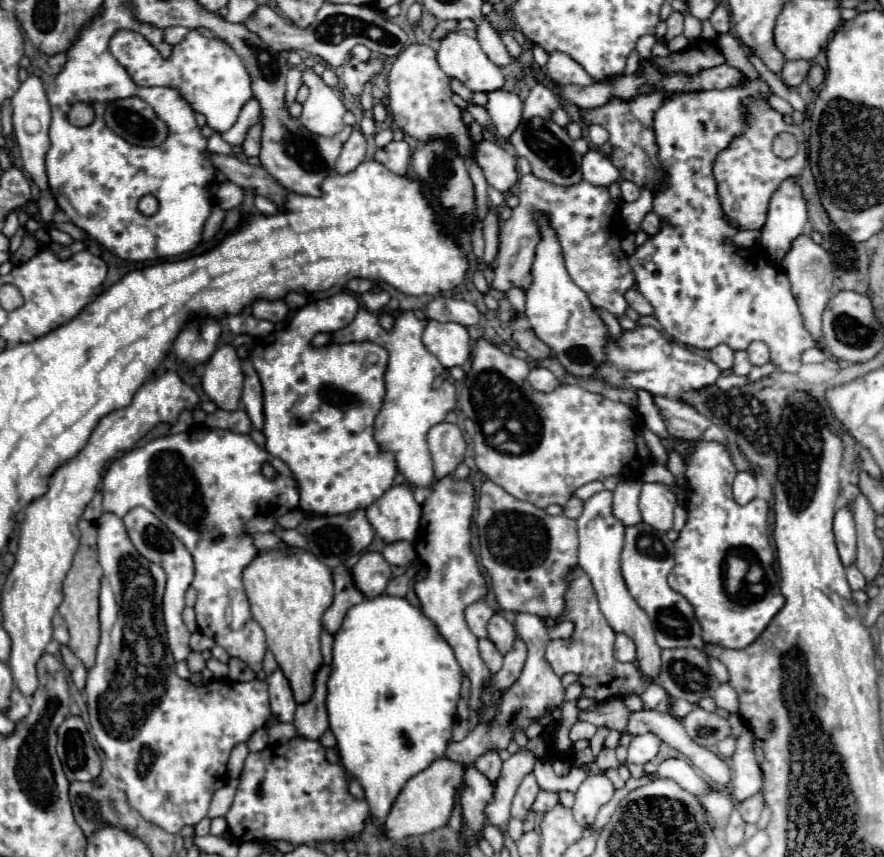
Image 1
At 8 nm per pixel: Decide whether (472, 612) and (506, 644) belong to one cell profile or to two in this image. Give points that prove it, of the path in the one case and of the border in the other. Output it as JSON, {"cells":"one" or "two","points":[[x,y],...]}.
{"cells":"two","points":[[487,639],[487,627],[489,624],[489,619],[492,619],[492,616],[497,611]]}

